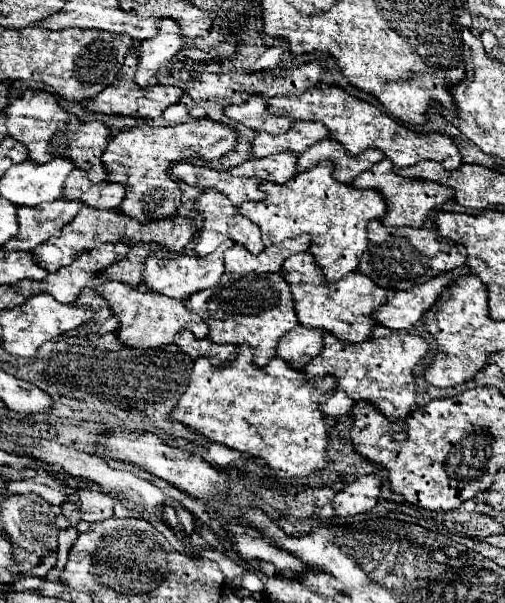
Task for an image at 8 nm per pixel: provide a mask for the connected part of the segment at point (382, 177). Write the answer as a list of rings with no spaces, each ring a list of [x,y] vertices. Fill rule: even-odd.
[[[388,158],[374,164],[364,174],[360,174],[352,182],[352,186],[356,186],[356,188],[374,188],[374,190],[382,192],[382,196],[388,202],[388,212],[382,216],[382,222],[386,226],[414,226],[414,228],[420,228],[426,222],[430,212],[440,208],[444,202],[452,200],[452,190],[446,190],[444,184],[404,178],[404,176],[396,174],[396,168],[392,166],[392,162],[388,162]]]

